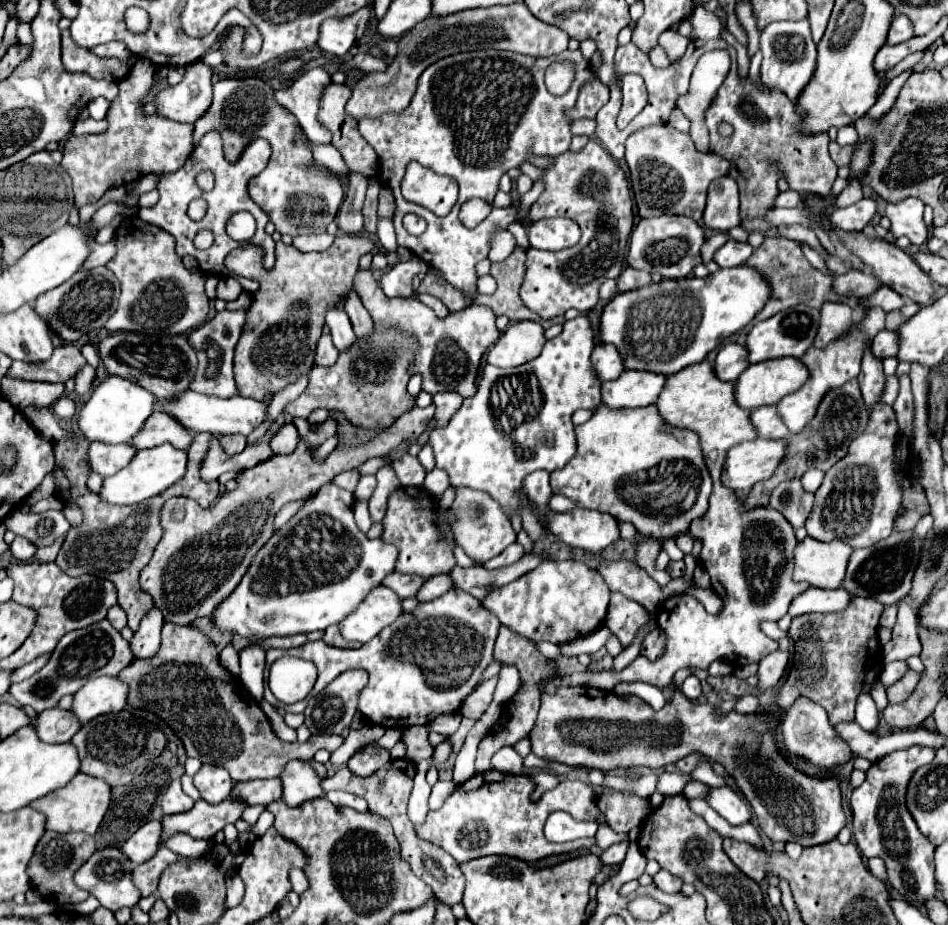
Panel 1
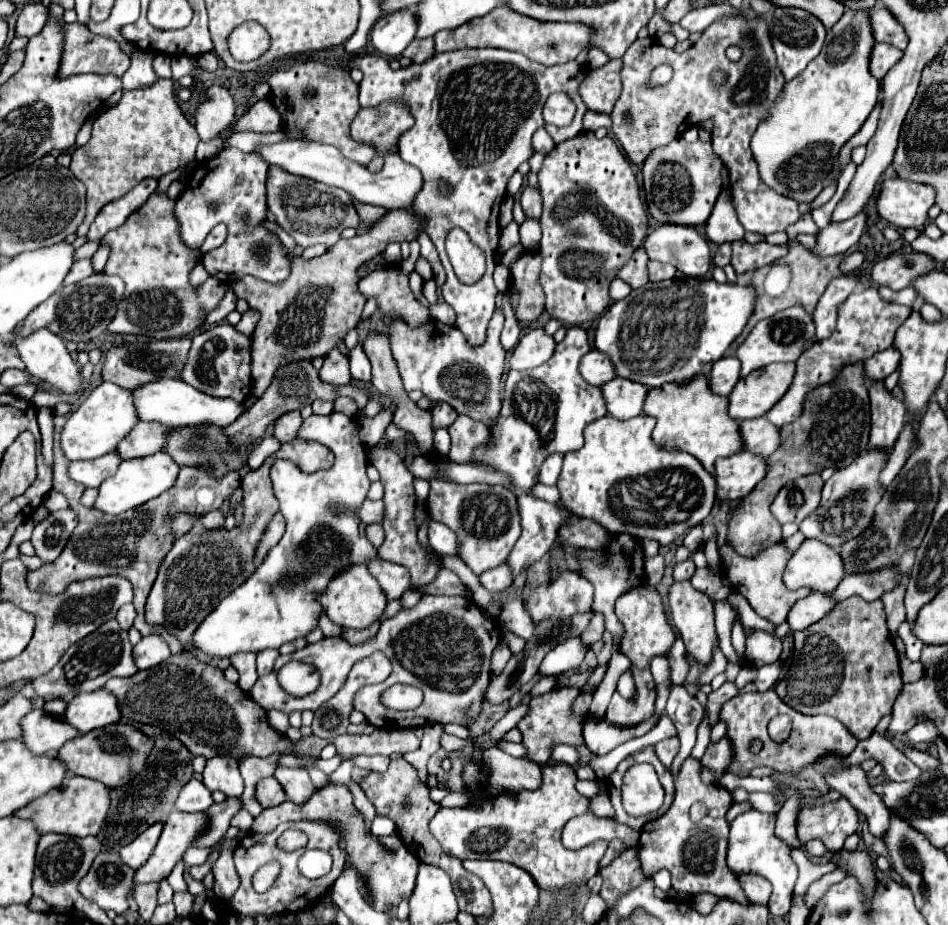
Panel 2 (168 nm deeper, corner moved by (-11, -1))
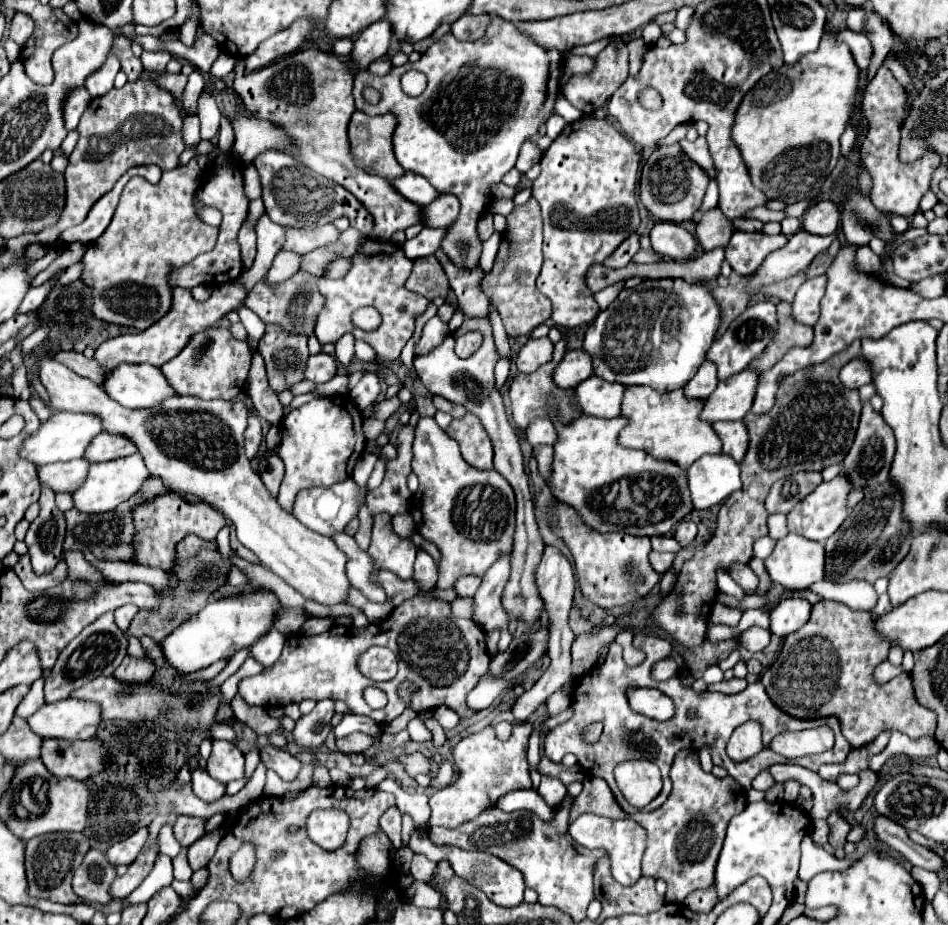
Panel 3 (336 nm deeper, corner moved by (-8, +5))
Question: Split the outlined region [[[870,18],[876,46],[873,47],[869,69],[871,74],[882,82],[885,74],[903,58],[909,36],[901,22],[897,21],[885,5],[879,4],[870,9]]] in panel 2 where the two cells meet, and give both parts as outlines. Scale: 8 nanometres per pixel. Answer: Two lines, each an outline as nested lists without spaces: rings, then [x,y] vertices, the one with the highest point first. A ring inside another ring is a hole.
[[[879,4],[870,9],[870,18],[876,43],[889,44],[905,51],[909,44],[909,36],[901,22],[897,21],[885,5]]]
[[[876,43],[873,47],[871,62],[869,69],[871,74],[882,82],[885,74],[889,70],[893,69],[893,66],[897,65],[897,62],[904,56],[904,51],[899,48],[895,48],[889,44]]]

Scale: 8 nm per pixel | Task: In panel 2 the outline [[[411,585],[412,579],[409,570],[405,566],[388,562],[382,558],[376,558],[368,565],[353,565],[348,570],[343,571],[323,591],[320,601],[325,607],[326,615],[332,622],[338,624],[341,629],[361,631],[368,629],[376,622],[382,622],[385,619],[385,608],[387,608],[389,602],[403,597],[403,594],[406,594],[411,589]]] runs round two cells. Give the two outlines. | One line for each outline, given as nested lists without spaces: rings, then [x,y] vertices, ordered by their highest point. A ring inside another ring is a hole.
[[[376,558],[366,567],[372,576],[377,579],[390,601],[400,599],[403,594],[411,589],[412,579],[405,566]]]
[[[353,565],[327,586],[320,596],[321,604],[325,607],[326,615],[341,629],[366,630],[376,622],[382,622],[385,608],[390,600],[377,579],[375,579],[366,565]]]

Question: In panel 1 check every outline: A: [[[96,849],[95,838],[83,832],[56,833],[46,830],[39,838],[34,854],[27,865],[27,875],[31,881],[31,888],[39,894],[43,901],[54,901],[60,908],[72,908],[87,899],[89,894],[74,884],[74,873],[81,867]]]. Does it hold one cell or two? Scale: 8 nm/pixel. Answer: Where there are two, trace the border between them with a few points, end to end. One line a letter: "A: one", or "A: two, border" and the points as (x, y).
A: one

